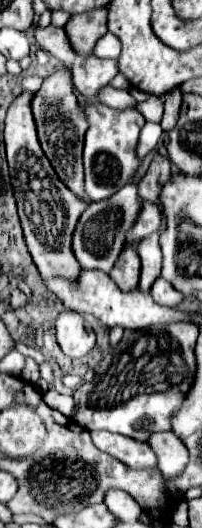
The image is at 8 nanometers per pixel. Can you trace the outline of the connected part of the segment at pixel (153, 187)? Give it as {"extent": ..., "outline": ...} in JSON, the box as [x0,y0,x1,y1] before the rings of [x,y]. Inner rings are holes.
{"extent":[139,153,171,201],"outline":[[[155,153],[147,173],[139,181],[139,197],[149,201],[159,201],[159,191],[171,177],[171,161],[159,153]]]}

